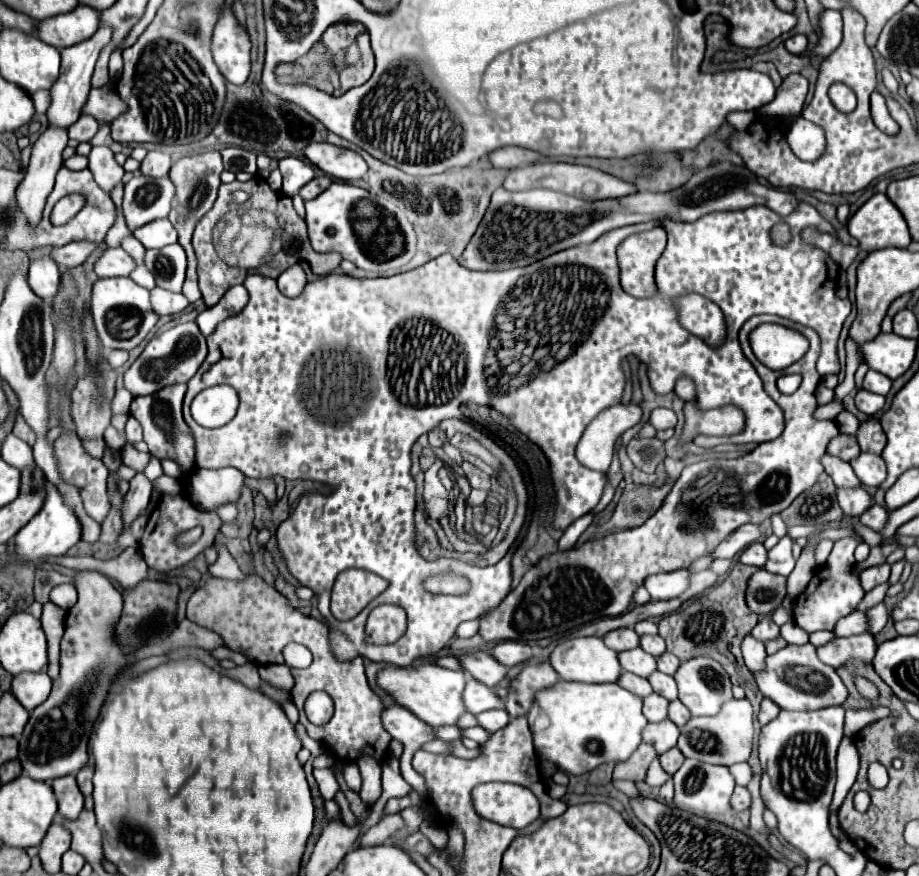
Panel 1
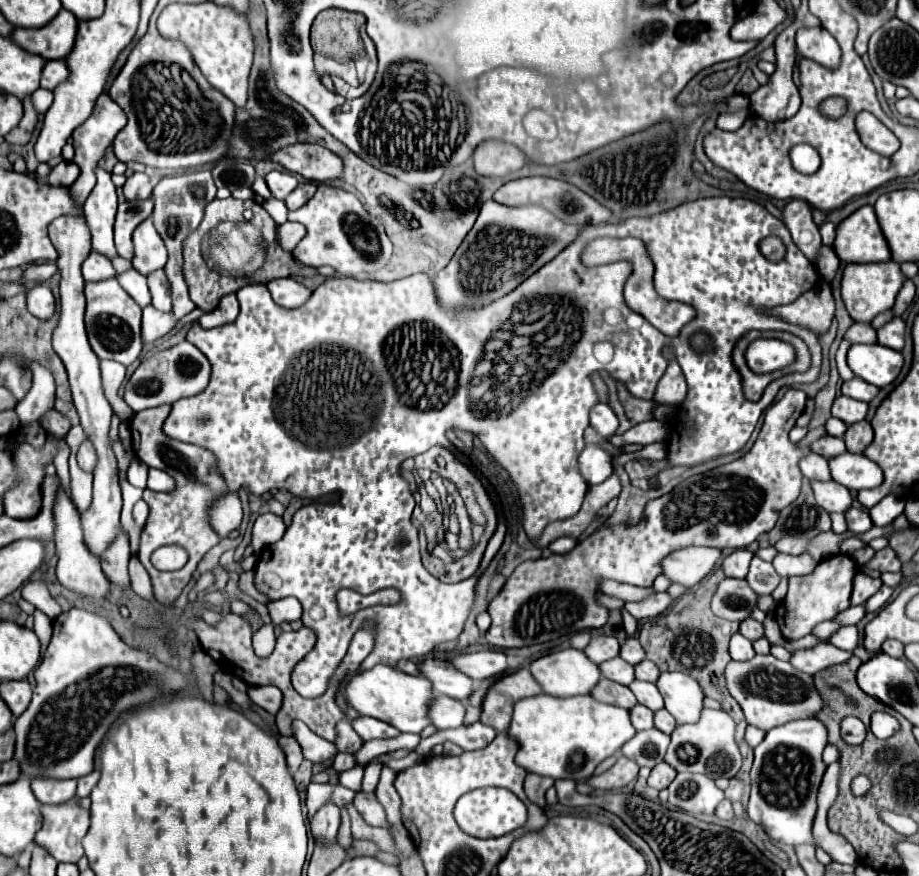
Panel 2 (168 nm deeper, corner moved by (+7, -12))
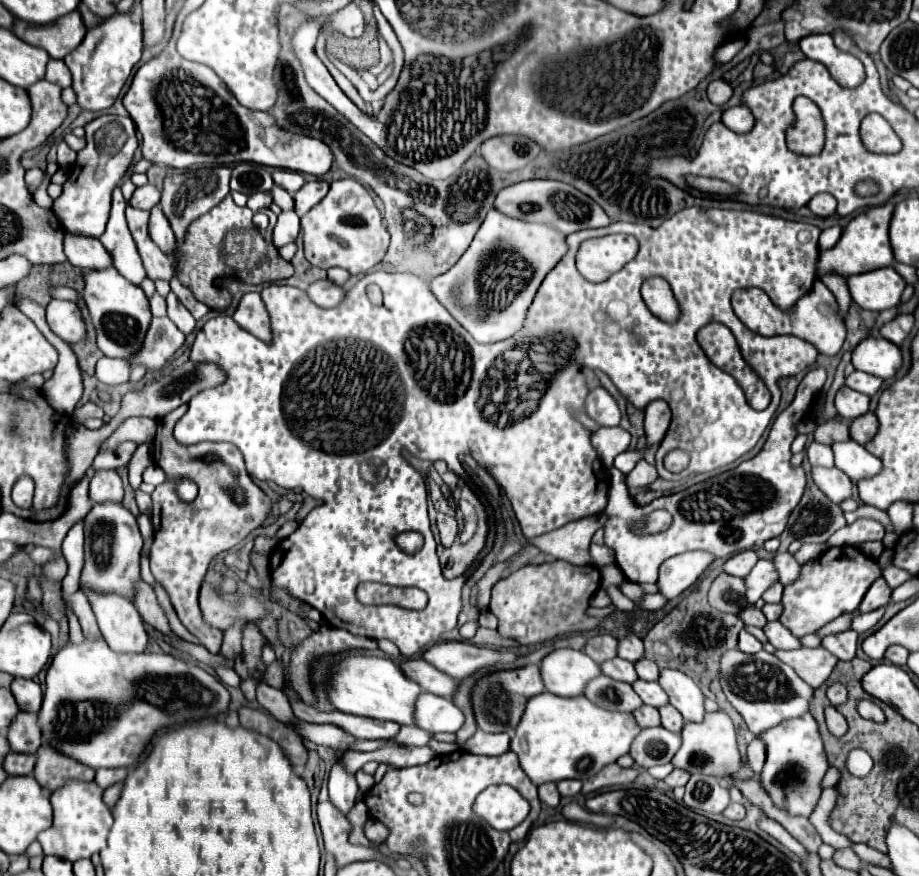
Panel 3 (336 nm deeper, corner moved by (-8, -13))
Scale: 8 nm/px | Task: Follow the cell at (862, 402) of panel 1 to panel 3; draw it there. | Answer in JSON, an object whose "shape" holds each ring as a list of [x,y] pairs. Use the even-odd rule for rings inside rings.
{"shape":[[[842,386],[834,398],[834,406],[838,410],[838,416],[846,418],[846,420],[854,420],[858,418],[860,414],[866,414],[868,412],[868,406],[870,406],[870,398],[848,388],[848,386]]]}

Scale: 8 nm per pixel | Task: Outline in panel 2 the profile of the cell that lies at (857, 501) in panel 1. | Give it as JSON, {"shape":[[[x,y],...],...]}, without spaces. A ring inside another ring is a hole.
{"shape":[[[811,481],[811,487],[815,491],[817,503],[827,513],[845,513],[853,505],[853,497],[849,489],[835,481]]]}

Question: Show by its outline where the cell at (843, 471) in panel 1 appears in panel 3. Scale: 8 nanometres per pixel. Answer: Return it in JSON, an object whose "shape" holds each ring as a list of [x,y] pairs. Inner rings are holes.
{"shape":[[[818,442],[808,444],[808,460],[810,460],[812,466],[834,466],[830,446],[824,446],[824,444],[818,444]]]}

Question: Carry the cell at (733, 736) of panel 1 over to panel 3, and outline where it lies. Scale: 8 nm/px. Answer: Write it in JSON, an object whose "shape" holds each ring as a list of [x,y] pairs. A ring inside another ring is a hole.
{"shape":[[[720,710],[720,712],[708,712],[702,722],[686,722],[682,728],[682,746],[672,758],[674,768],[682,768],[690,774],[702,772],[708,776],[724,778],[724,776],[734,776],[740,766],[744,766],[738,744],[736,744],[736,730],[732,720]]]}

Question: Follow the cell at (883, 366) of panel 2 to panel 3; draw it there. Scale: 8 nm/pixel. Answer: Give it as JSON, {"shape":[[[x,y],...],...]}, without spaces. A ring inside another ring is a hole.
{"shape":[[[868,336],[852,350],[852,364],[856,370],[872,376],[892,378],[902,366],[902,354],[896,344]]]}

